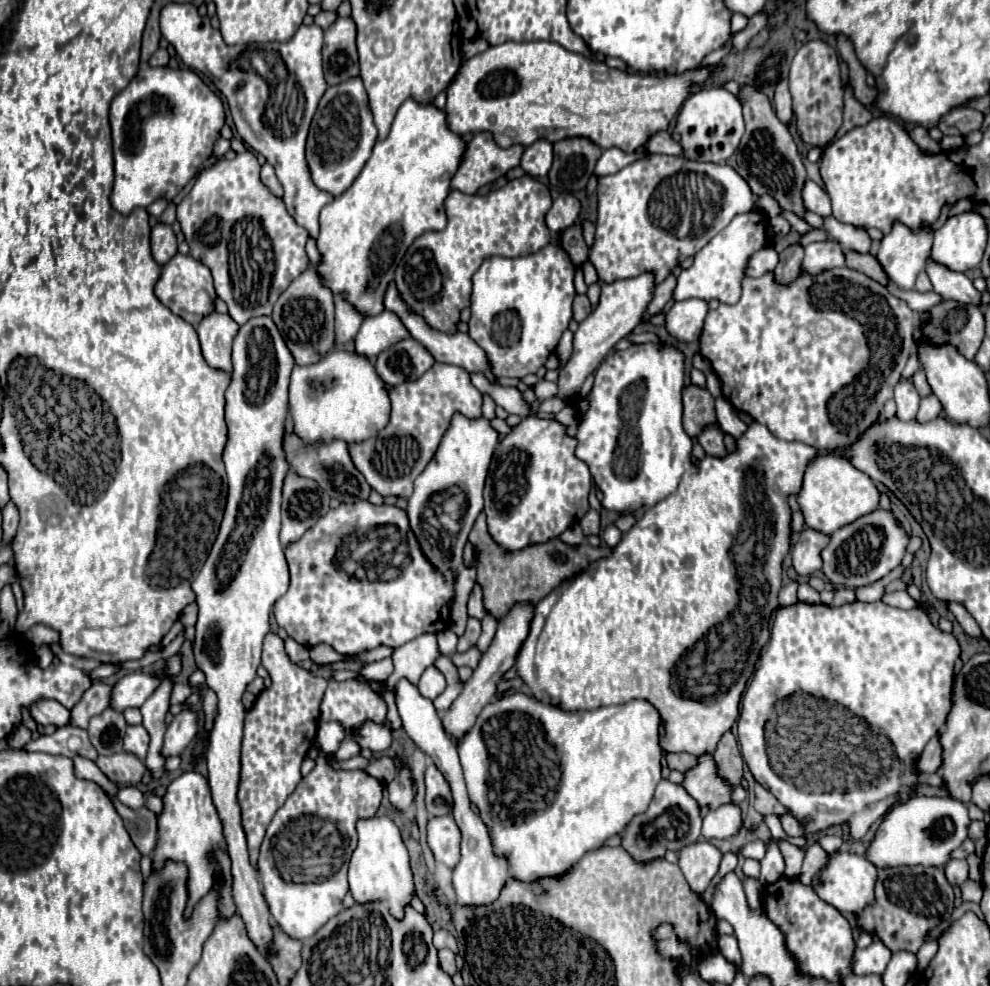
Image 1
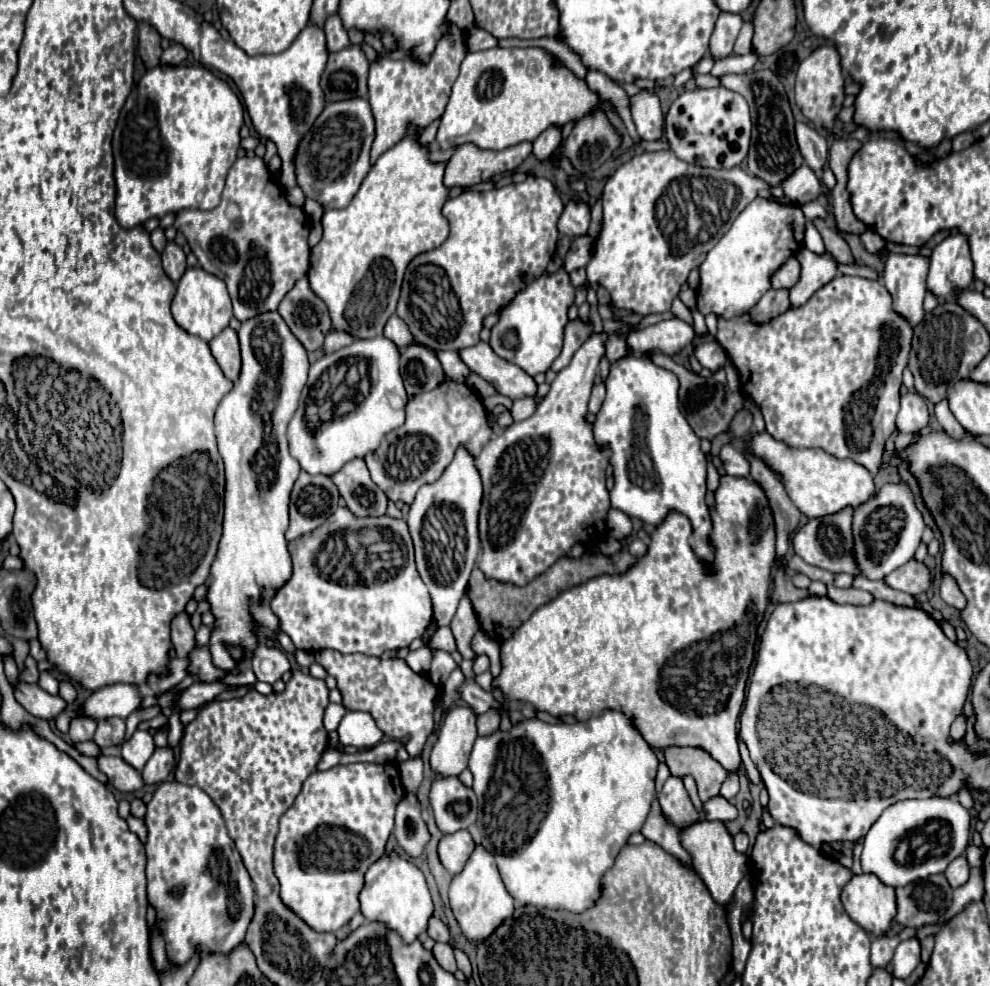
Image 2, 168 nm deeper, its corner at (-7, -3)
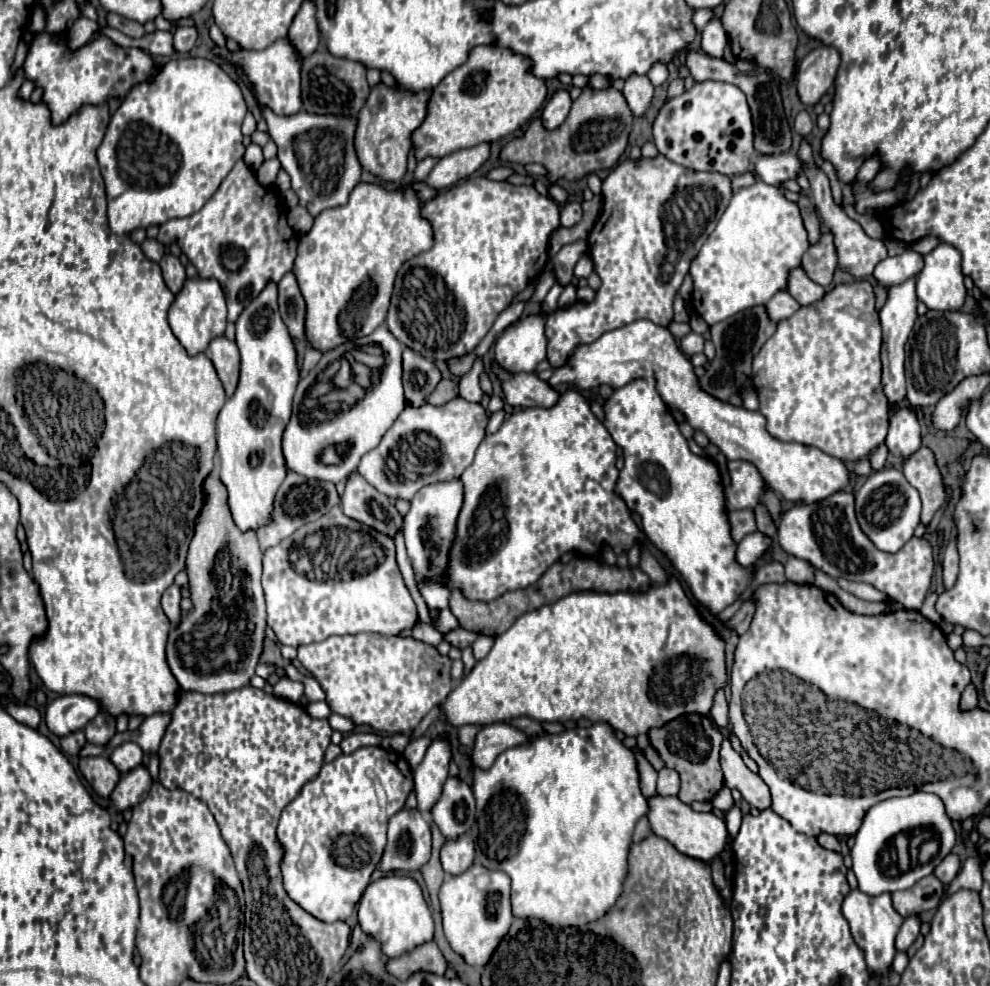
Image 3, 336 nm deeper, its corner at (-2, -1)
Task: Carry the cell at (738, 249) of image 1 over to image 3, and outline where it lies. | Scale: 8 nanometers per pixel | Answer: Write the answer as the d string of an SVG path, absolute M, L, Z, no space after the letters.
M758 180L752 186L734 190L726 212L690 264L696 312L712 326L738 312L766 304L778 290L788 288L788 274L800 266L806 250L808 238L800 210L778 186Z

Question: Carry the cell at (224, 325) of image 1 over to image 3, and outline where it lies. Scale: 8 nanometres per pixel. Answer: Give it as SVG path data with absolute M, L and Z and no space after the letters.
M220 336L210 342L210 360L218 372L218 378L226 390L226 398L230 398L238 384L240 374L240 354L236 342L230 342L228 338Z

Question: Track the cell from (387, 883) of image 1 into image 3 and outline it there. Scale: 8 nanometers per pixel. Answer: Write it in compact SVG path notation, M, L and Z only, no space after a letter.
M392 874L372 882L360 900L358 922L364 934L380 942L382 954L386 958L398 958L434 938L434 920L428 904L424 902L422 888L410 876Z

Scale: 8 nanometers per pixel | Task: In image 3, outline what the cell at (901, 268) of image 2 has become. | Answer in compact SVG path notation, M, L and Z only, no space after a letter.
M914 278L906 280L904 284L892 286L888 290L888 300L884 308L880 310L880 324L882 324L882 392L888 400L888 408L898 406L906 398L906 378L904 378L904 346L910 336L910 330L918 318L916 314L916 290L914 290Z

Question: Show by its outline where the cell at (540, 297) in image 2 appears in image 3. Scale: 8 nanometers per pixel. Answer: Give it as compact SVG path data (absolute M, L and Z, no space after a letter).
M536 314L508 326L496 340L496 362L510 374L534 372L546 358L546 316Z

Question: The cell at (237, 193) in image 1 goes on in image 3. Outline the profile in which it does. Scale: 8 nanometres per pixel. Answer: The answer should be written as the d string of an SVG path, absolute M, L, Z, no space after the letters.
M238 160L230 174L222 180L218 190L214 192L214 196L202 206L202 210L188 218L176 218L160 226L158 242L166 246L176 242L180 250L188 256L188 260L196 266L200 278L214 278L220 282L228 302L228 322L236 322L240 312L262 292L268 280L280 282L280 278L292 270L298 236L286 222L286 210L280 202L278 192L258 184L256 174L246 166L244 160Z

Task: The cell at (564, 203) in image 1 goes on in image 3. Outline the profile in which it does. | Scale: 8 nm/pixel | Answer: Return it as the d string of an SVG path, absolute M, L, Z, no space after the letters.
M578 202L566 204L566 206L562 208L562 212L560 212L560 222L562 222L562 226L566 226L566 228L574 226L576 222L580 222L580 218L582 218L582 208L580 208Z

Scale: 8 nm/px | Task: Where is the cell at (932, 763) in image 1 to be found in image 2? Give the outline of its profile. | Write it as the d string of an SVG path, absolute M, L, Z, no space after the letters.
M961 714L961 716L953 722L953 726L951 726L949 740L951 740L951 742L959 742L959 740L965 736L965 728L967 728L967 724L965 724L965 716Z

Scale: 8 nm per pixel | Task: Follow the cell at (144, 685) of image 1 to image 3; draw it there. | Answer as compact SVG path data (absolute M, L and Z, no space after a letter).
M60 696L46 708L46 726L56 736L66 736L78 730L100 712L100 704L88 696Z

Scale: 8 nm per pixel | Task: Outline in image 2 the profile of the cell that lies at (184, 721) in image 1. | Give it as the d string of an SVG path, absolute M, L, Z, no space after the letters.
M163 746L153 752L151 760L145 764L141 774L145 784L157 784L167 780L173 768L175 768L175 750L171 746Z

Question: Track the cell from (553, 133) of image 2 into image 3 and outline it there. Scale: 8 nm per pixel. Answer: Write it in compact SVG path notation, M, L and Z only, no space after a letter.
M556 90L548 100L546 100L546 106L542 108L542 122L548 130L554 130L558 128L566 114L570 112L570 106L572 106L572 98L568 94L568 90Z

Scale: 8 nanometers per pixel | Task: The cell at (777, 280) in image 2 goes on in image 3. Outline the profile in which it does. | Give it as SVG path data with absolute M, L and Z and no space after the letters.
M794 268L790 272L788 278L788 292L792 294L792 298L800 304L800 306L810 306L818 300L824 298L826 290L822 286L818 286L816 282L812 282L810 278L806 278L802 268Z

